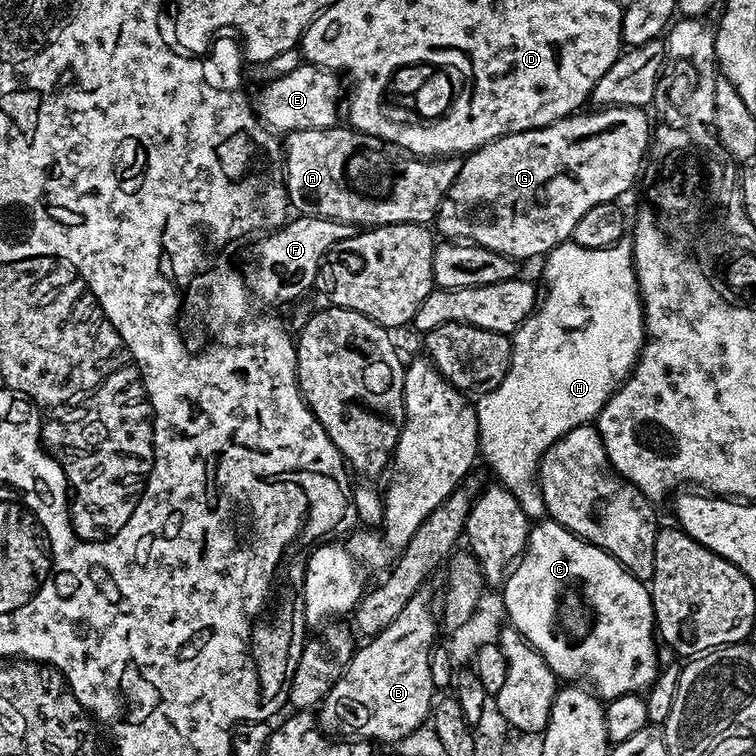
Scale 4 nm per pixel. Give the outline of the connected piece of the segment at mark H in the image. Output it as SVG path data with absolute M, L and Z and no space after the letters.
M621 239L609 248L590 250L571 242L559 244L543 257L544 263L544 284L548 289L544 292L544 301L537 303L527 318L520 324L520 329L512 336L512 361L506 378L494 390L483 393L475 401L476 417L478 418L478 434L480 435L479 455L492 466L492 472L497 481L518 498L518 506L523 508L533 507L533 503L541 501L540 485L538 483L538 465L541 456L548 451L548 447L558 438L562 438L570 430L578 426L595 421L596 415L602 410L602 406L608 401L617 388L627 380L636 361L640 358L640 349L646 343L644 330L644 306L640 303L640 290L636 286L636 271L632 268L632 244L627 239Z

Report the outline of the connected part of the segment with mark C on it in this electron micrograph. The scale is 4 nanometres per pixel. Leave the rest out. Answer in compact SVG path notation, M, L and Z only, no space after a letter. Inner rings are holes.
M543 519L533 523L526 550L502 585L507 623L518 629L528 644L542 654L557 678L564 679L565 676L568 682L592 680L591 687L601 701L647 693L662 667L662 661L656 657L658 633L649 585L634 578L634 574L630 574L606 550L586 543L581 536L566 530L554 519ZM587 612L592 612L592 625L584 636L584 615Z

